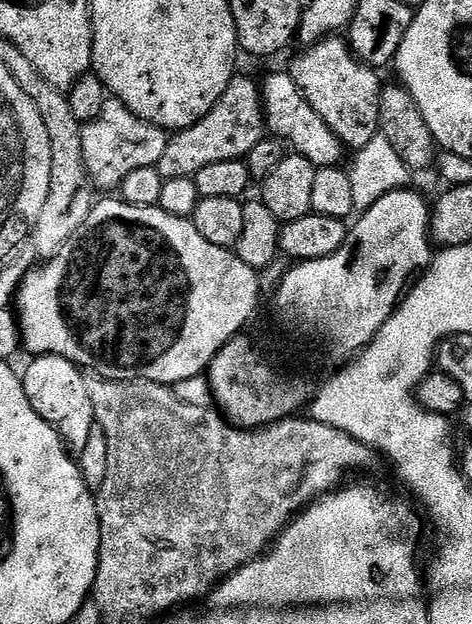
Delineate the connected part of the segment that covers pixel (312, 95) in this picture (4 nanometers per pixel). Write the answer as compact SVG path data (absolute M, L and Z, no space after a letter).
M341 37L323 38L321 42L307 45L306 50L291 66L289 73L300 88L302 97L312 104L312 108L336 132L343 147L357 152L379 133L378 98L382 95L383 79L378 79L379 71L367 66L354 57L353 51Z

